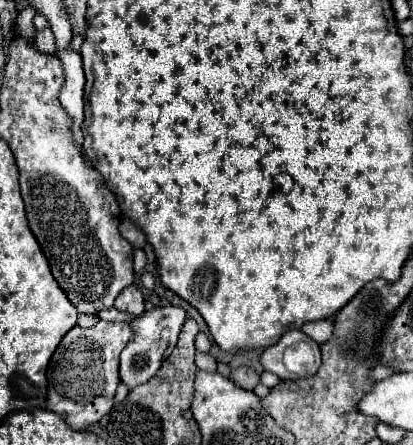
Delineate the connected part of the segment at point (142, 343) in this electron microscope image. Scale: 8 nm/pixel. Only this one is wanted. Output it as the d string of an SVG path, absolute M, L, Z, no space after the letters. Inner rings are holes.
M165 306L165 308L153 308L137 316L131 326L135 330L135 338L125 346L121 352L121 382L125 382L129 388L135 388L143 382L147 382L155 372L161 368L163 360L169 356L169 352L175 348L179 332L185 324L189 314L179 306Z

